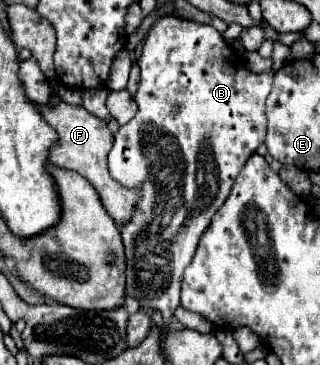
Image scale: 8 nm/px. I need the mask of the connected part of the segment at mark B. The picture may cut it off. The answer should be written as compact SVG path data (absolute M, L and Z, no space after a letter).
M162 16L148 32L144 44L142 44L142 58L140 58L140 70L142 70L142 80L138 86L138 92L134 96L136 104L138 104L138 112L136 116L120 126L120 130L114 134L114 146L108 154L108 164L110 164L110 174L126 188L130 190L138 190L138 202L134 206L134 214L132 220L120 226L120 234L124 240L124 248L126 248L126 296L132 296L140 302L142 310L160 310L164 316L164 322L170 322L174 316L174 310L180 304L180 284L182 284L182 274L184 268L190 264L198 240L204 234L204 230L210 224L210 218L214 216L214 212L218 212L218 208L224 204L224 200L228 198L234 178L240 174L240 170L244 168L246 160L256 152L256 148L264 142L266 136L266 114L264 114L264 102L266 96L270 94L270 86L272 86L272 72L268 74L254 74L246 68L246 64L236 56L236 52L224 42L222 34L216 32L214 28L206 26L206 24L198 24L198 22L190 22L184 20L180 16Z

